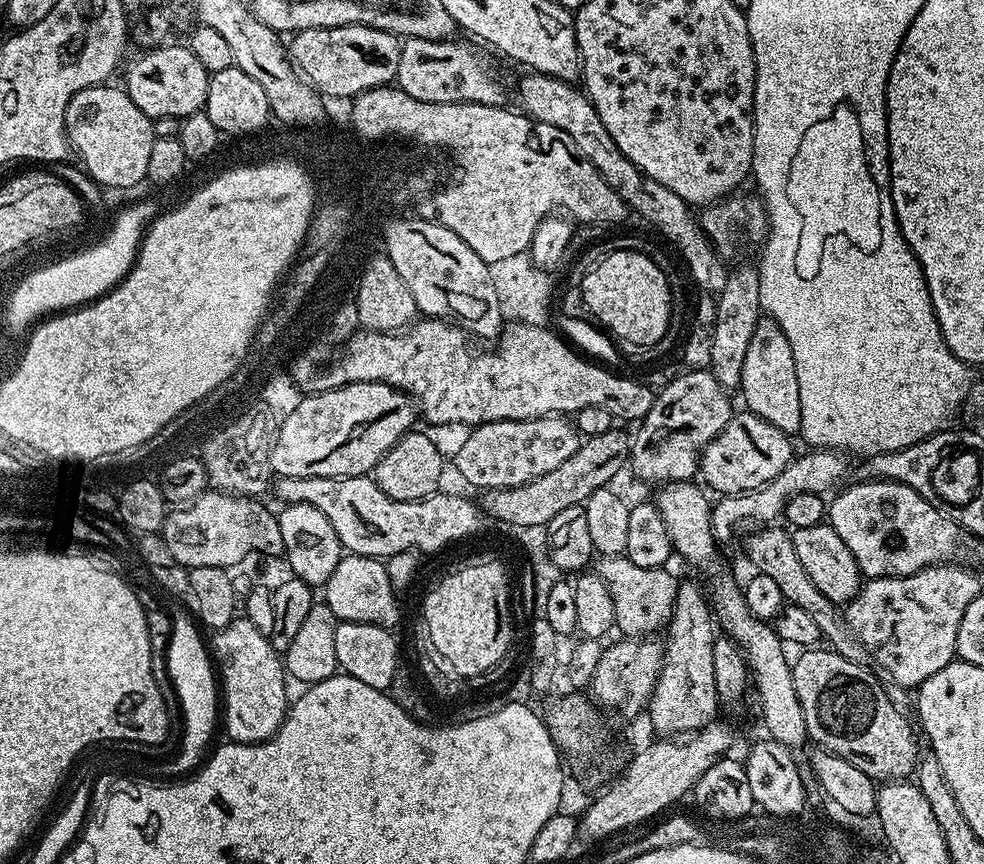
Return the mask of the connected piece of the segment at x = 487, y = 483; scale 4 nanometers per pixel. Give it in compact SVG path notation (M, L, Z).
M563 415L529 420L495 420L475 425L456 452L456 472L475 490L502 490L522 486L566 462L582 442L575 427Z

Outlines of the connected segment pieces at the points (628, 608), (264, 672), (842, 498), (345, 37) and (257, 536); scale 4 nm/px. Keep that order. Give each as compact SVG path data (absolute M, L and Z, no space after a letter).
M625 555L600 556L595 561L596 575L606 582L606 590L614 600L614 614L623 635L628 638L644 638L663 629L672 616L672 607L676 601L677 577L668 573L667 567L647 568L634 566Z
M245 618L232 620L213 636L216 637L210 640L210 652L222 681L222 728L228 731L229 741L261 744L276 735L290 707L289 681L281 653L274 650L269 637Z
M870 480L854 482L845 492L839 492L827 505L826 520L854 556L861 577L909 576L931 564L951 561L960 548L960 525L930 506L910 486Z
M357 24L311 28L295 33L291 40L290 61L293 68L325 97L354 98L371 88L391 85L396 79L401 41L386 30Z
M206 490L189 505L171 509L160 533L175 563L185 569L214 566L228 570L254 551L278 560L285 552L279 517L262 503L258 498Z

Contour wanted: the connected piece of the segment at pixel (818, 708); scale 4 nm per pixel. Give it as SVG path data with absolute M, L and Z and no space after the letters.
M804 650L799 653L800 657L797 660L794 660L792 664L792 685L794 686L794 694L798 696L798 702L802 708L802 718L806 718L806 730L808 731L808 739L811 741L813 745L819 746L827 750L827 752L832 752L838 758L846 758L846 762L850 762L850 766L858 766L858 770L862 770L862 774L866 774L873 780L873 782L889 782L889 781L903 781L905 778L911 777L913 773L915 773L916 766L917 766L917 756L921 750L921 745L919 743L916 744L916 732L917 729L914 727L912 729L912 724L910 722L911 719L907 715L899 713L898 710L894 710L894 705L890 702L889 698L887 697L886 690L883 689L883 686L879 683L876 678L875 671L869 670L867 667L862 665L856 665L854 662L847 661L846 658L842 658L842 654L833 651L833 650L826 650L826 652L820 652L821 650Z

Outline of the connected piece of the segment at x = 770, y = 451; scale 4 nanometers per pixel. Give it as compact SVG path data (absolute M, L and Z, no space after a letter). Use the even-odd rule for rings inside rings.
M747 410L737 411L730 418L730 422L726 422L724 429L701 452L699 475L701 477L704 475L705 481L703 480L703 483L709 489L712 487L716 494L736 496L739 492L753 492L754 489L770 483L778 474L782 474L782 470L786 470L786 466L794 458L792 440L793 437L789 433L778 430L778 426L770 426L770 422L758 418L753 412Z

